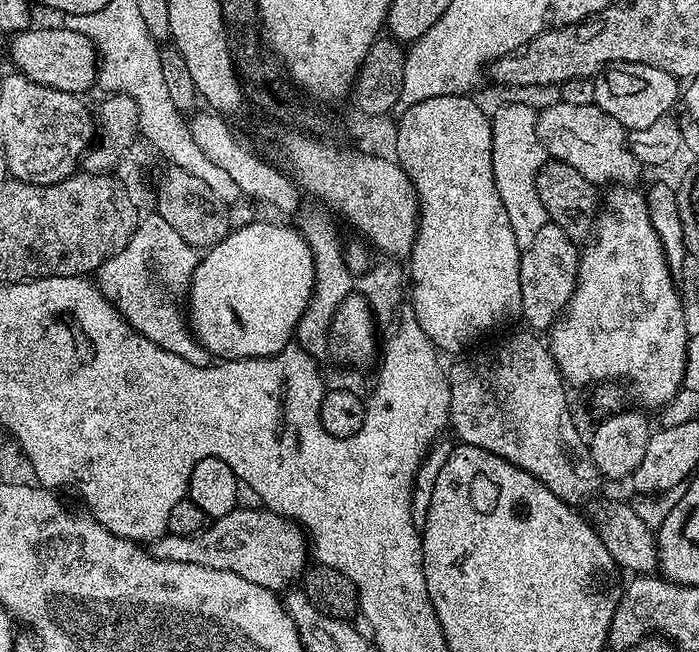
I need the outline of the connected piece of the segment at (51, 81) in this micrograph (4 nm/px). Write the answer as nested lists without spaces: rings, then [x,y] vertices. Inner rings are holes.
[[[29,26],[22,32],[15,33],[12,40],[12,64],[17,73],[42,86],[50,86],[54,90],[66,90],[84,94],[88,87],[97,83],[98,53],[96,45],[85,34],[80,34],[63,26],[57,28],[35,28]]]

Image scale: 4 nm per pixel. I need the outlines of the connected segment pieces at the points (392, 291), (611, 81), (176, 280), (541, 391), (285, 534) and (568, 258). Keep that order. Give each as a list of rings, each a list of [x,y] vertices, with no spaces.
[[[308,216],[301,224],[298,224],[298,230],[304,235],[304,241],[310,246],[314,258],[314,270],[316,271],[316,285],[312,291],[312,297],[298,322],[294,337],[295,343],[302,350],[306,350],[311,356],[323,357],[324,347],[327,346],[328,348],[330,344],[332,317],[353,289],[368,300],[375,319],[381,325],[382,323],[390,323],[389,325],[391,325],[397,319],[402,307],[400,287],[403,284],[405,287],[406,284],[406,276],[401,265],[400,268],[396,265],[399,263],[384,262],[388,264],[380,264],[377,268],[376,265],[369,267],[368,271],[355,276],[345,263],[345,257],[342,255],[342,244],[340,246],[340,236],[336,233],[335,226],[326,217]]]
[[[621,64],[608,66],[593,79],[595,104],[625,130],[645,131],[663,116],[673,110],[672,103],[677,103],[682,88],[677,77],[671,76],[666,70],[658,70],[658,66],[645,64]]]
[[[157,214],[145,215],[124,249],[111,256],[95,273],[94,283],[138,334],[150,338],[156,346],[178,354],[178,358],[186,358],[186,362],[206,366],[213,363],[213,354],[192,335],[181,305],[180,308],[176,305],[175,296],[179,288],[180,291],[187,289],[192,283],[200,258],[198,249],[186,242],[166,219]]]
[[[523,331],[502,341],[497,348],[480,352],[469,360],[460,360],[450,368],[450,428],[451,431],[456,431],[455,439],[459,443],[478,446],[482,450],[498,454],[498,458],[529,472],[562,502],[581,506],[599,490],[602,477],[598,466],[594,466],[589,441],[585,433],[584,436],[580,433],[580,428],[572,417],[572,408],[568,405],[569,389],[552,352],[541,337],[540,340],[536,337],[539,335]]]
[[[237,506],[230,514],[215,517],[196,536],[167,535],[155,541],[154,555],[170,562],[210,566],[230,570],[246,582],[255,582],[275,592],[287,589],[304,574],[308,561],[308,540],[296,521],[288,520],[269,509]]]
[[[548,223],[546,226],[542,226],[542,230],[538,230],[538,235],[535,236],[534,242],[530,242],[530,246],[526,246],[522,249],[520,254],[520,285],[522,286],[522,306],[520,307],[523,319],[528,319],[527,327],[532,330],[540,330],[536,328],[544,328],[543,330],[551,329],[552,325],[557,320],[561,319],[562,313],[567,308],[570,298],[574,294],[576,289],[576,275],[578,274],[578,266],[580,265],[580,252],[578,251],[577,241],[570,239],[567,234],[560,229],[559,226],[553,223]]]

